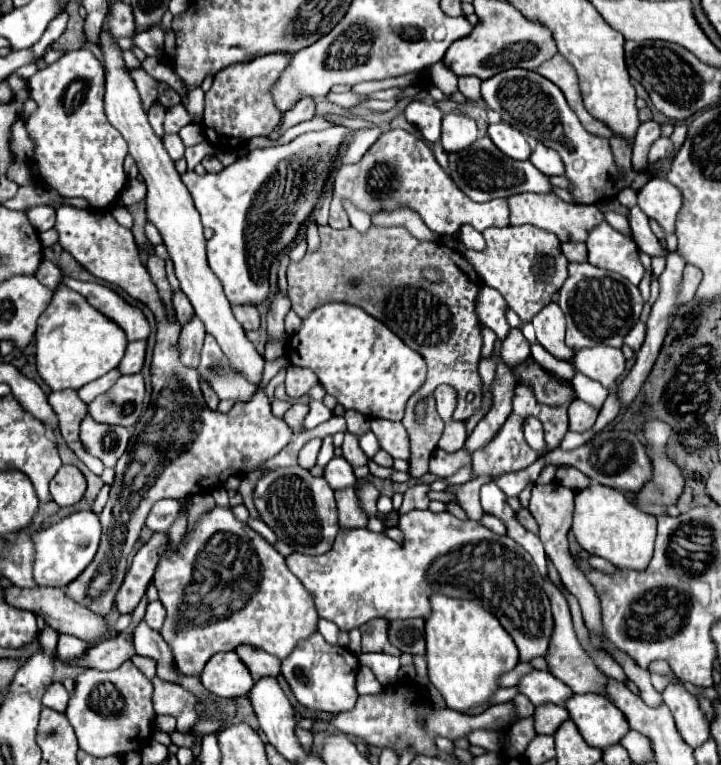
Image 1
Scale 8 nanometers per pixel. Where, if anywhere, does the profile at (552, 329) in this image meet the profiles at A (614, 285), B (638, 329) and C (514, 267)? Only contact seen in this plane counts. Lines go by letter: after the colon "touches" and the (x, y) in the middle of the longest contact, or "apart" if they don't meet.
A: touches (565, 326)
B: apart
C: touches (541, 308)

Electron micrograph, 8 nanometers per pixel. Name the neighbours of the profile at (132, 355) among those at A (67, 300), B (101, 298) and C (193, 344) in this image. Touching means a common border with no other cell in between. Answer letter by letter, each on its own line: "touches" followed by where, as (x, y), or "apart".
A: touches (123, 355)
B: touches (136, 340)
C: apart

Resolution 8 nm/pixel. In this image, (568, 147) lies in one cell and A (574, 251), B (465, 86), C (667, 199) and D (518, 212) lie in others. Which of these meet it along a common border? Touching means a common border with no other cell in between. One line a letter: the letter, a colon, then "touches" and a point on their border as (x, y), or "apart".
A: apart
B: touches (480, 91)
C: touches (646, 183)
D: touches (584, 203)

